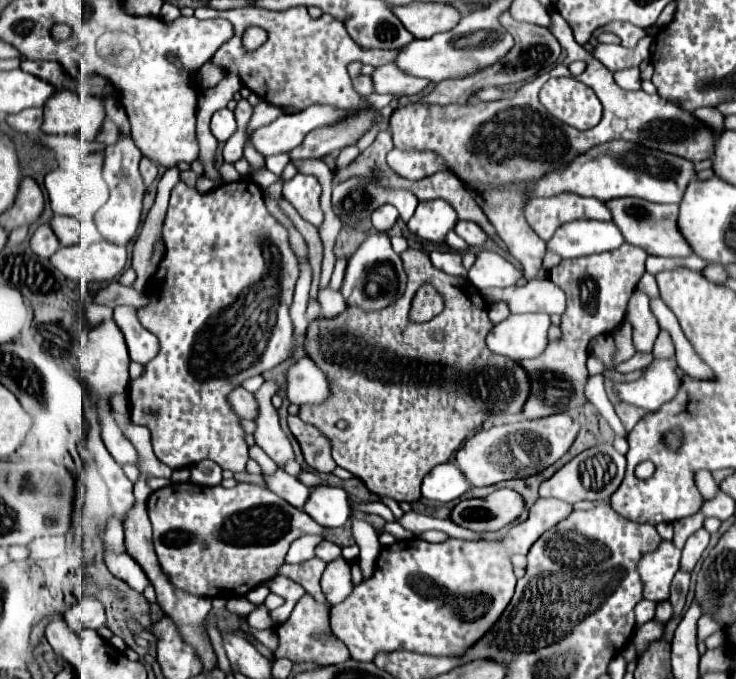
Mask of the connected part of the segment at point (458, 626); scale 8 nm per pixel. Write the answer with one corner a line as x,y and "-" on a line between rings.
538,499
530,507
530,517
524,523
512,525
504,541
464,541
446,539
444,543
428,543
422,539
396,541
384,547
376,561
376,571
368,581
362,581
346,601
332,607
330,627
334,635
348,647
352,659
372,661
378,651
408,649
428,655
458,655
464,647
478,641
502,615
514,595
516,577
512,573
511,556
527,554
532,543
572,513
572,505
560,499

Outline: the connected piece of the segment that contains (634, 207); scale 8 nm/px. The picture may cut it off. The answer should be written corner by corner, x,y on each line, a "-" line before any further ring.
632,197
624,199
612,199
608,201
608,207
612,209
612,219
616,225
620,225
620,231
626,237
626,243
632,243
636,247
642,247
648,255
658,257
690,257
694,251
680,233
678,227
678,205
658,205
650,201
640,201

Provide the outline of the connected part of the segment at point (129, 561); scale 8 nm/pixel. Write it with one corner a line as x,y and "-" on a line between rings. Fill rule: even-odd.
106,553
106,565
110,569
110,573
122,581
126,581
132,589
136,591
144,591
144,587
150,583
146,573
140,569
140,565
136,565
136,561
132,557
128,557
128,553
124,555
108,555

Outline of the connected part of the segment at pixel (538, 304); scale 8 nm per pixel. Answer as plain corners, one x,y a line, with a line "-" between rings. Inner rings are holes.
532,279
524,287
506,287
506,289
488,289
486,297
492,301
506,301
510,305
510,313
548,313
562,315
566,311
566,295
560,287
556,291
544,293
544,281

